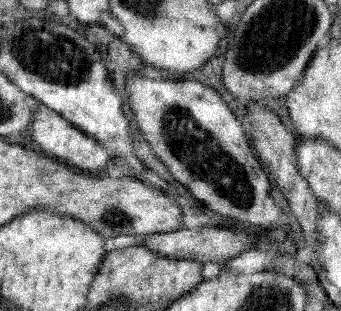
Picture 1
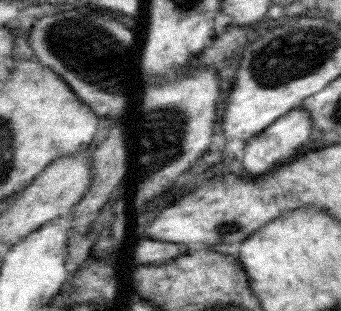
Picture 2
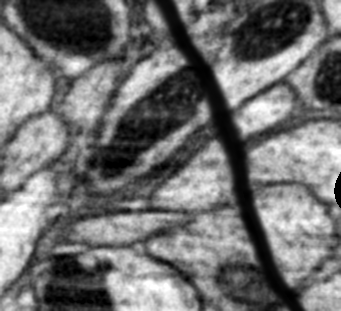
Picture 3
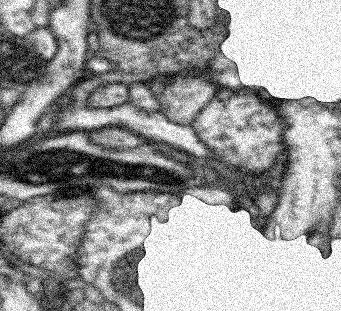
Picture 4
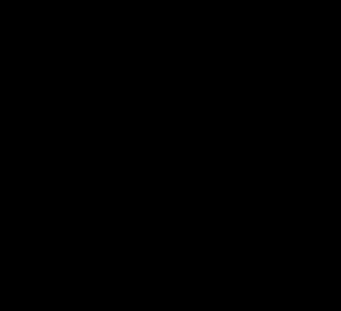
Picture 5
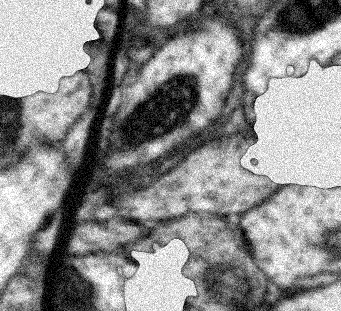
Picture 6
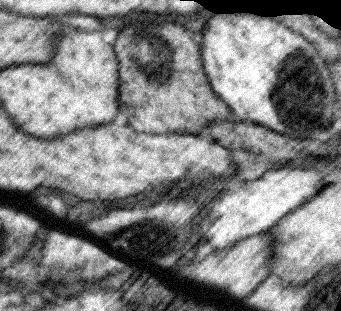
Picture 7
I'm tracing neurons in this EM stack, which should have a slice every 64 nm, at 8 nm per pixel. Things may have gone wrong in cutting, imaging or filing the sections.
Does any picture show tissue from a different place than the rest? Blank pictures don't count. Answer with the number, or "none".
4

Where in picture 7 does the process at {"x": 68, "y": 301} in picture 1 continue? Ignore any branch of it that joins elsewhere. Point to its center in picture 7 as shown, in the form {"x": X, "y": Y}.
{"x": 78, "y": 86}

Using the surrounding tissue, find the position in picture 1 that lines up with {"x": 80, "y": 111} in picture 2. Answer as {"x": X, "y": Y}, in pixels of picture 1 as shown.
{"x": 301, "y": 85}

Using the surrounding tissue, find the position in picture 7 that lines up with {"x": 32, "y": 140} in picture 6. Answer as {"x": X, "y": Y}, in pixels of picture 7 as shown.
{"x": 304, "y": 276}

